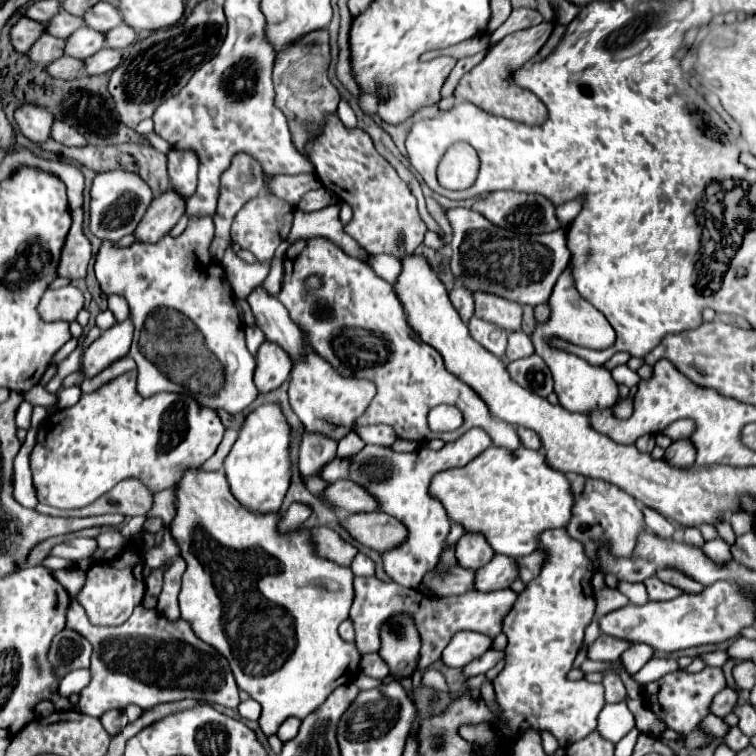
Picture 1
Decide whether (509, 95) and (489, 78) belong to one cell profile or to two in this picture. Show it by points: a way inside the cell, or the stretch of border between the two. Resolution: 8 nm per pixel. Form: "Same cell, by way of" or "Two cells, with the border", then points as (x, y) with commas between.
Same cell, by way of (496, 90)

